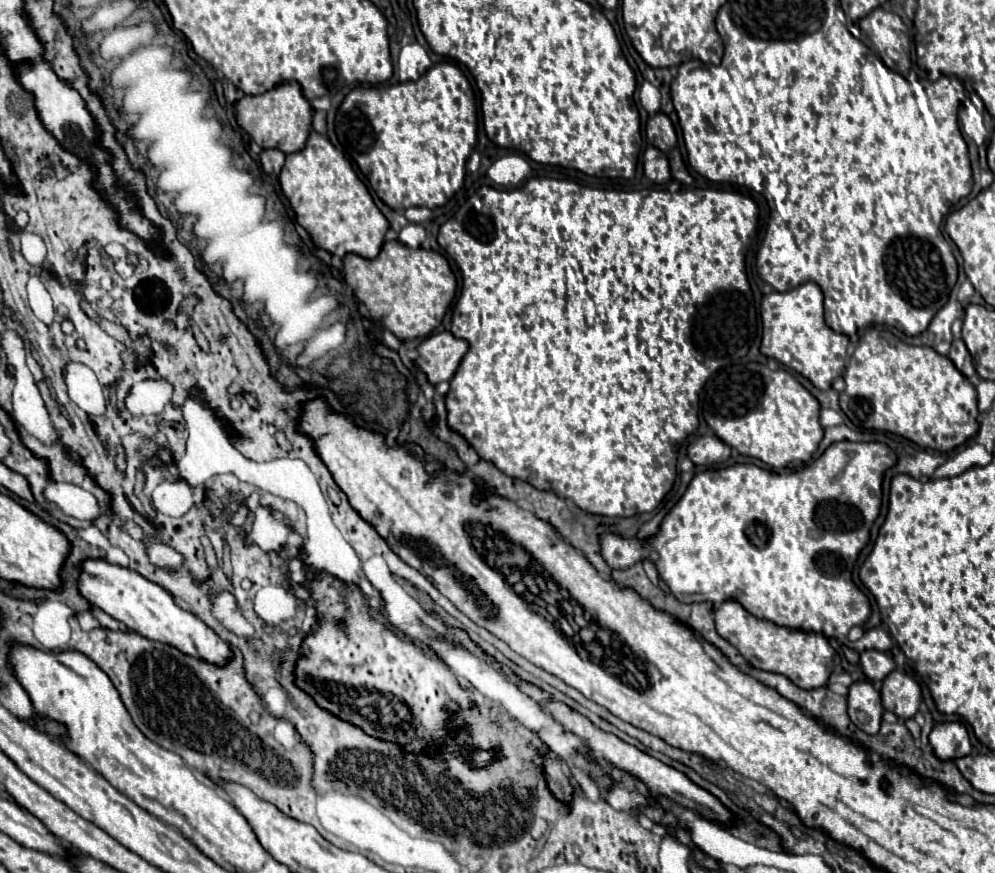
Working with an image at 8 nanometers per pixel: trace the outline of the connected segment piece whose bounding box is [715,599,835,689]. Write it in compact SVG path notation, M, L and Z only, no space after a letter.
M735 599L725 601L717 613L715 613L715 625L717 633L727 639L737 651L757 669L771 671L771 673L781 673L789 677L795 685L801 689L817 689L829 683L829 675L833 673L833 657L835 649L831 647L829 639L821 633L813 631L797 631L789 627L779 627L771 621L763 621L747 613L741 603Z

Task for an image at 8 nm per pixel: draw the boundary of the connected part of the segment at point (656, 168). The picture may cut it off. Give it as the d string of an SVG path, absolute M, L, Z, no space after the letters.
M649 147L645 155L645 171L647 177L655 183L665 183L669 179L669 163L663 153L659 153L655 147Z

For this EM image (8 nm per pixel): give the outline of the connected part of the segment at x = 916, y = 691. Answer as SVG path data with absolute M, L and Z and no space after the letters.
M895 669L883 679L881 699L887 711L895 713L901 719L911 719L919 711L921 687L907 673Z

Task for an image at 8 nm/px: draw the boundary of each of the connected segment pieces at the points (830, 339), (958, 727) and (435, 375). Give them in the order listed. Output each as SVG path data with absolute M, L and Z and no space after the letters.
M803 283L787 293L769 293L761 303L761 319L763 319L763 341L761 341L761 353L767 357L777 359L785 367L801 373L807 377L817 389L831 389L831 383L843 373L845 359L849 351L849 337L835 333L831 327L825 325L823 319L823 293L815 283Z
M937 723L929 741L939 759L957 759L971 753L971 741L963 723Z
M449 331L433 333L419 345L419 359L415 363L427 375L427 379L437 385L441 381L449 381L455 375L467 349L469 343L465 339L453 337Z

